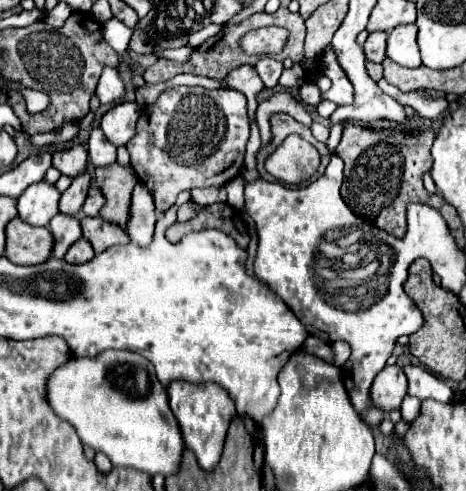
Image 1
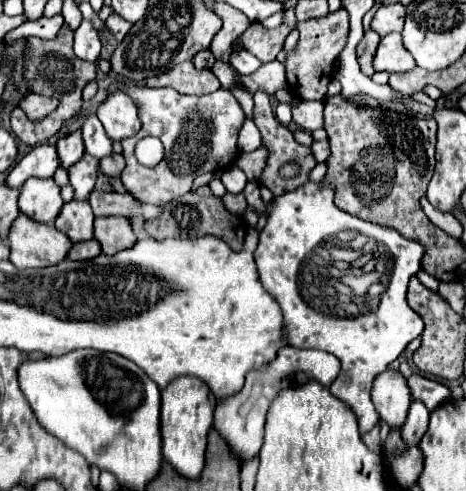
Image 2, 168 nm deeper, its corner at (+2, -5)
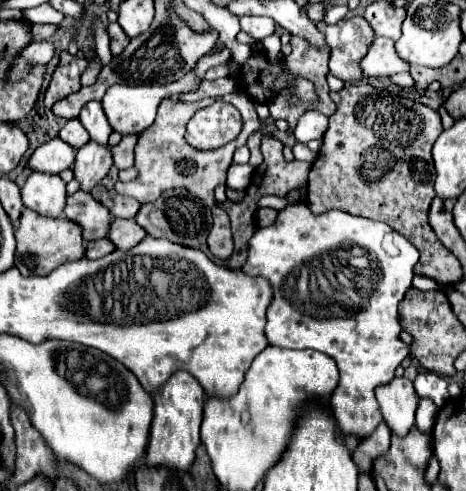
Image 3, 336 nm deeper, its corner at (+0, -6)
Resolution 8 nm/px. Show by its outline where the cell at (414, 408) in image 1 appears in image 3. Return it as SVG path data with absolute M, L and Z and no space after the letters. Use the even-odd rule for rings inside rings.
M420 399L418 411L416 411L416 427L422 433L432 433L436 415L438 415L438 407L430 399Z

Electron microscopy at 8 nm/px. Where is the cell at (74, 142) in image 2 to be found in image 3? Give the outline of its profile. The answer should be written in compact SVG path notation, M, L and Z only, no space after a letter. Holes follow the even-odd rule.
M70 119L60 131L60 139L70 143L74 149L80 149L84 143L90 141L90 135L84 129L84 125L80 123L80 119Z

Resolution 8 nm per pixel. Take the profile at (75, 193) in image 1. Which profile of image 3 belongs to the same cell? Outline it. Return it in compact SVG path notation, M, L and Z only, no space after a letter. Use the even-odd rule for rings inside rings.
M88 141L84 147L78 149L74 177L80 181L82 191L90 191L108 175L110 167L112 167L110 147L104 147L96 141Z

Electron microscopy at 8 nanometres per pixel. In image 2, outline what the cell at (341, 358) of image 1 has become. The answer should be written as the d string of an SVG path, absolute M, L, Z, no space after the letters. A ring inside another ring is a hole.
M286 346L278 352L278 358L270 362L270 366L258 372L250 372L246 376L244 388L238 394L218 402L214 412L214 428L226 438L226 442L230 442L230 448L234 450L234 454L242 456L244 460L250 460L258 454L262 446L262 430L264 430L268 408L272 400L278 396L278 392L290 386L290 380L292 378L296 380L296 376L306 374L306 378L314 378L322 386L330 386L334 378L338 376L338 372L340 372L340 362L338 358L334 358L334 354L328 354L322 350L298 350L298 348Z

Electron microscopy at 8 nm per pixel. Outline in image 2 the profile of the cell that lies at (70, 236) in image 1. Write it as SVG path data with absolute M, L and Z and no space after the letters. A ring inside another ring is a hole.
M70 200L62 206L58 218L56 218L56 230L62 230L70 242L84 242L92 238L92 222L94 222L94 214L90 210L90 204L78 202L78 200Z

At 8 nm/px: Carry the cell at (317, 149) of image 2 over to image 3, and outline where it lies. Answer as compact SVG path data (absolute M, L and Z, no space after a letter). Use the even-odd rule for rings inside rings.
M294 143L292 145L292 153L294 153L294 159L298 159L298 161L308 161L308 163L312 163L312 159L316 157L316 153L314 151L310 151L306 145L302 145L302 143Z

